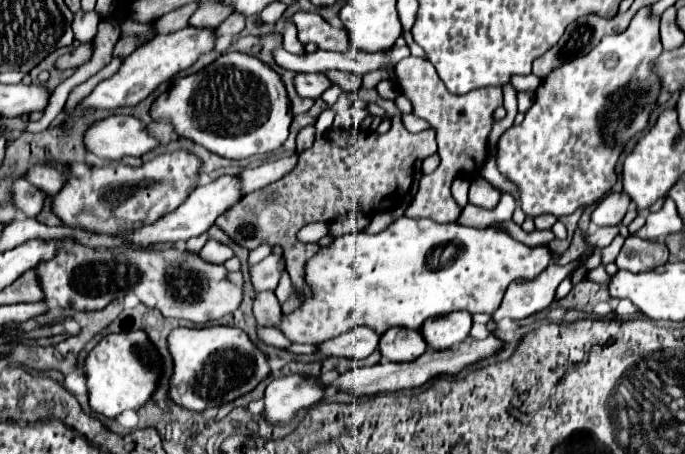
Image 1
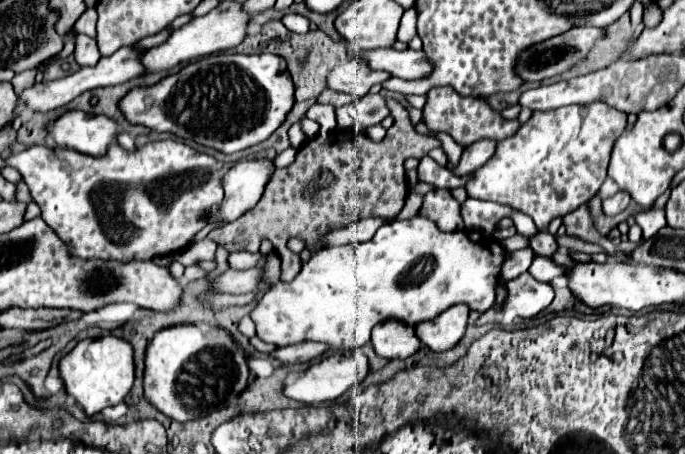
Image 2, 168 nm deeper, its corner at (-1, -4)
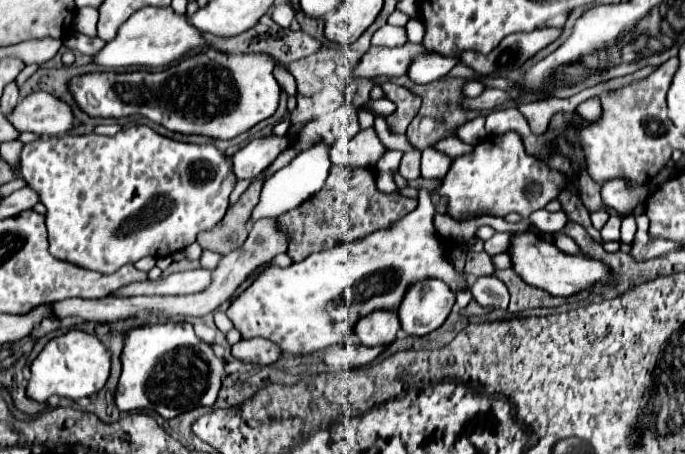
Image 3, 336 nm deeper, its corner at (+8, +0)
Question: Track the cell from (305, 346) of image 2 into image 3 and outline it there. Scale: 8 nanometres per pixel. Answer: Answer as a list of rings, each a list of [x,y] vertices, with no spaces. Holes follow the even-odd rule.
[[[251,338],[241,340],[233,346],[233,356],[243,362],[255,362],[255,364],[275,364],[283,354],[277,344],[265,340],[265,338]]]

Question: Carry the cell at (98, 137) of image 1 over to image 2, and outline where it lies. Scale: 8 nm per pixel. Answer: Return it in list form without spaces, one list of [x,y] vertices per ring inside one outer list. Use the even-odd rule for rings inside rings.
[[[70,110],[58,120],[46,124],[48,136],[58,146],[74,148],[90,156],[102,156],[110,142],[116,140],[118,126],[106,116],[86,114],[82,110]]]

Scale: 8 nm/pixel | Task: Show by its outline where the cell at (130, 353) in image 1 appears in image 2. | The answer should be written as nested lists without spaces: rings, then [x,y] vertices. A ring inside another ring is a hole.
[[[102,336],[96,340],[80,340],[58,362],[64,390],[76,398],[88,416],[98,414],[106,406],[120,404],[134,384],[134,360],[132,346],[116,336]]]

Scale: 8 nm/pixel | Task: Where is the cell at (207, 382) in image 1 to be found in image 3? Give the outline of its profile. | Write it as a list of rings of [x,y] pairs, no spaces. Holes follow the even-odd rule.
[[[165,322],[127,332],[121,354],[123,372],[119,378],[115,402],[119,410],[155,410],[171,420],[199,406],[213,406],[225,378],[225,362],[215,356],[191,324]]]

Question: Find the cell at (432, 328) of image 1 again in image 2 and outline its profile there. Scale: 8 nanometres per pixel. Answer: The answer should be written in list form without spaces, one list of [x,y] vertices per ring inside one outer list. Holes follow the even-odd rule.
[[[456,304],[454,308],[442,312],[442,316],[436,316],[434,320],[428,322],[424,320],[414,328],[424,346],[428,346],[434,352],[442,352],[458,344],[458,340],[466,332],[466,324],[468,324],[468,308],[466,304]]]

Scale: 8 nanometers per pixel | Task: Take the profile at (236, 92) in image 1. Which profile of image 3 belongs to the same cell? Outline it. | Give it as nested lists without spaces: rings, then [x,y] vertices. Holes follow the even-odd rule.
[[[197,54],[189,56],[167,70],[161,72],[95,72],[85,74],[79,78],[73,78],[71,92],[83,112],[89,116],[101,116],[101,118],[123,118],[141,114],[157,124],[163,124],[167,130],[179,132],[179,134],[199,134],[209,136],[215,140],[231,140],[247,130],[251,130],[261,120],[269,118],[277,106],[281,96],[281,86],[273,76],[275,60],[269,54]]]

